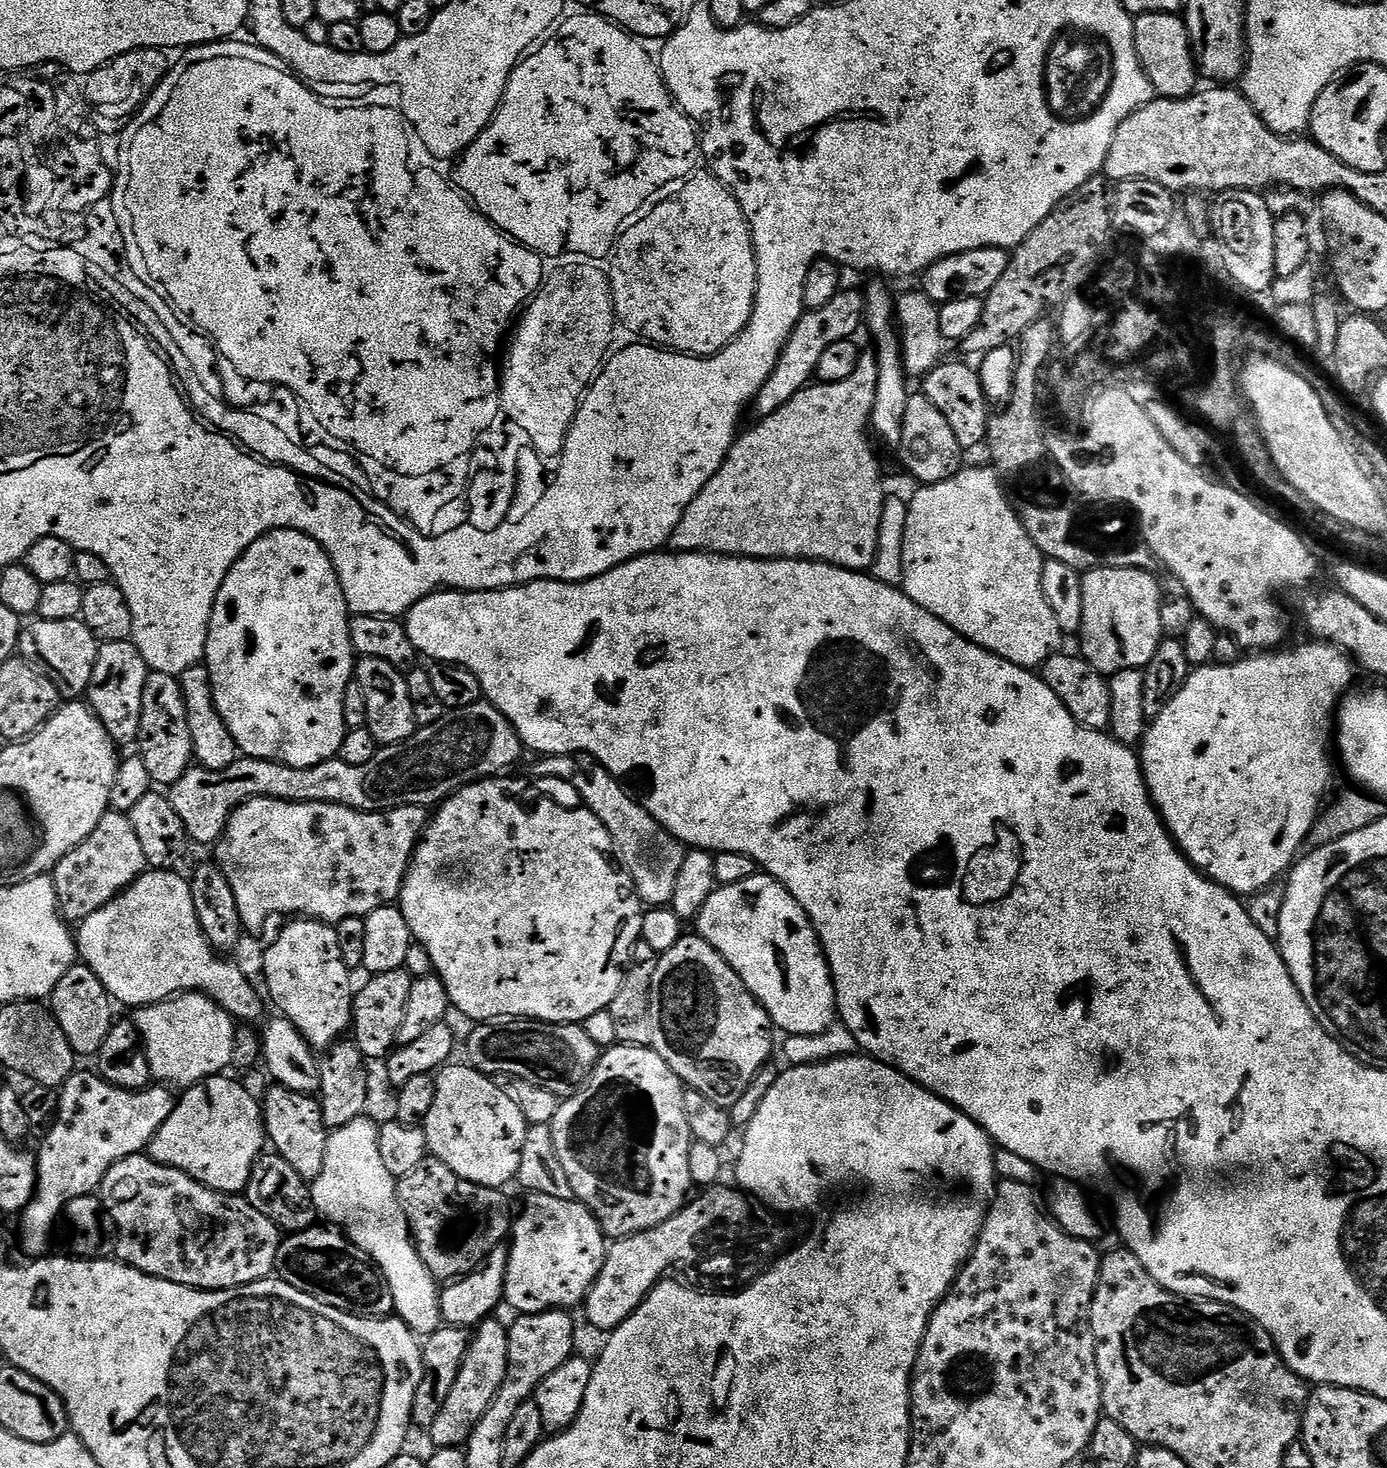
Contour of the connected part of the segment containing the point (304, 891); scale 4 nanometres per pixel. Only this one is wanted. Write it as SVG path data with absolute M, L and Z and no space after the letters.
M255 796L245 804L238 805L228 819L228 825L215 845L215 863L219 864L222 874L226 874L226 882L230 882L230 890L234 890L234 902L238 902L238 914L241 925L252 932L256 932L271 916L283 918L311 918L323 920L326 924L335 925L348 916L366 917L374 910L391 905L399 901L400 889L404 886L404 876L408 873L408 866L412 862L412 853L426 827L426 812L423 808L392 808L389 812L359 812L341 804L323 804L302 800L275 800L273 796Z

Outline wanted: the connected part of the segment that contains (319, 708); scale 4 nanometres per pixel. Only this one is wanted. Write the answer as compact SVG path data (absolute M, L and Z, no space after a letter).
M275 528L262 538L253 540L250 547L244 549L236 565L226 574L226 578L220 581L220 589L212 601L210 626L206 629L204 638L203 663L212 679L212 693L218 714L222 714L237 749L245 757L289 764L291 768L309 768L331 760L339 753L346 731L342 718L342 698L346 694L346 686L354 678L354 653L348 629L349 619L348 598L340 585L340 573L332 565L332 558L327 550L317 540L310 538L307 532L300 532L296 528Z

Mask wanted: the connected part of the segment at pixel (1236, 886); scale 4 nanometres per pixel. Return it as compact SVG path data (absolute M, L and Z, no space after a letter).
M1312 642L1316 644L1300 644L1297 648L1281 647L1279 650L1264 650L1259 654L1248 654L1245 660L1236 660L1233 664L1220 664L1221 662L1213 662L1207 666L1200 666L1189 675L1188 681L1182 686L1182 690L1178 690L1178 694L1170 702L1170 706L1166 706L1166 710L1162 710L1162 714L1158 714L1149 723L1148 730L1144 734L1142 747L1139 749L1138 755L1144 770L1144 780L1148 783L1148 793L1152 795L1152 802L1156 809L1160 811L1160 816L1164 820L1164 824L1168 828L1184 857L1196 868L1200 869L1209 880L1213 880L1215 884L1221 884L1223 888L1235 894L1240 898L1251 898L1255 892L1261 892L1263 888L1269 888L1271 884L1277 883L1295 865L1298 857L1301 855L1300 847L1304 848L1308 835L1310 834L1316 820L1319 819L1322 811L1322 803L1320 799L1328 792L1328 787L1332 784L1332 760L1334 764L1334 713L1337 711L1338 705L1344 699L1346 693L1353 687L1352 684L1352 667L1353 661L1341 649L1337 648L1331 642Z

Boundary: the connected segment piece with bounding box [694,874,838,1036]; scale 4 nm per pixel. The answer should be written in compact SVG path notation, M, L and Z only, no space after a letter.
M757 874L742 882L734 882L717 887L710 894L706 906L697 914L694 921L695 931L703 940L709 940L726 958L726 962L742 978L744 985L751 990L754 998L768 1012L773 1025L781 1028L781 1033L822 1034L822 1030L837 1023L836 983L832 980L832 971L828 959L824 957L824 948L820 936L810 922L806 910L790 894L790 890L779 880L767 874Z

